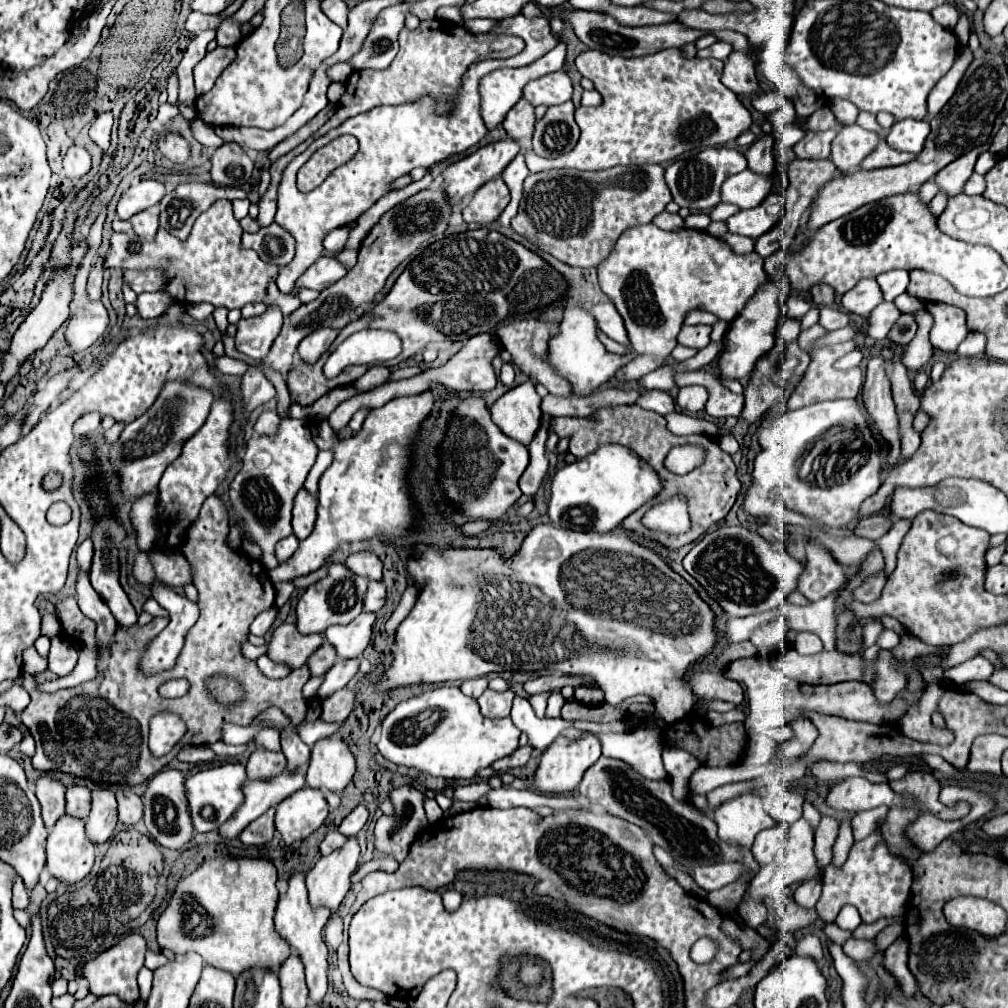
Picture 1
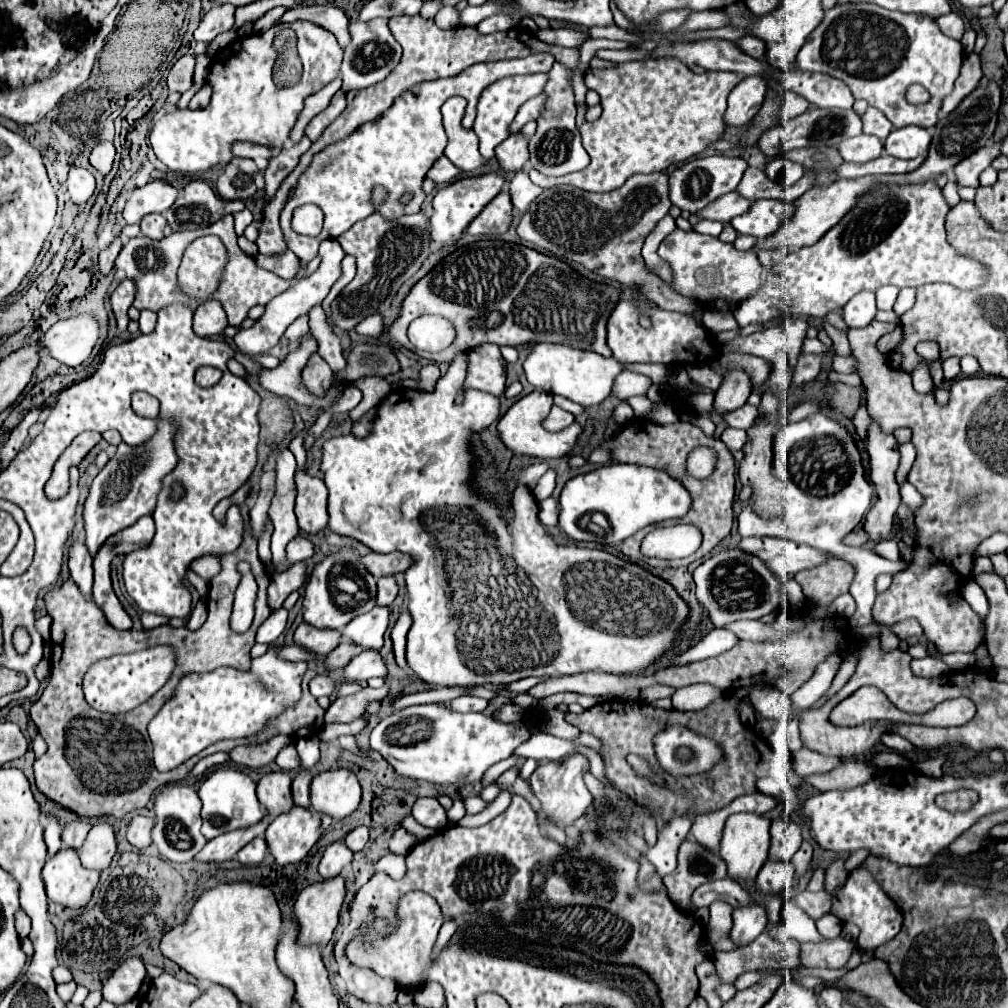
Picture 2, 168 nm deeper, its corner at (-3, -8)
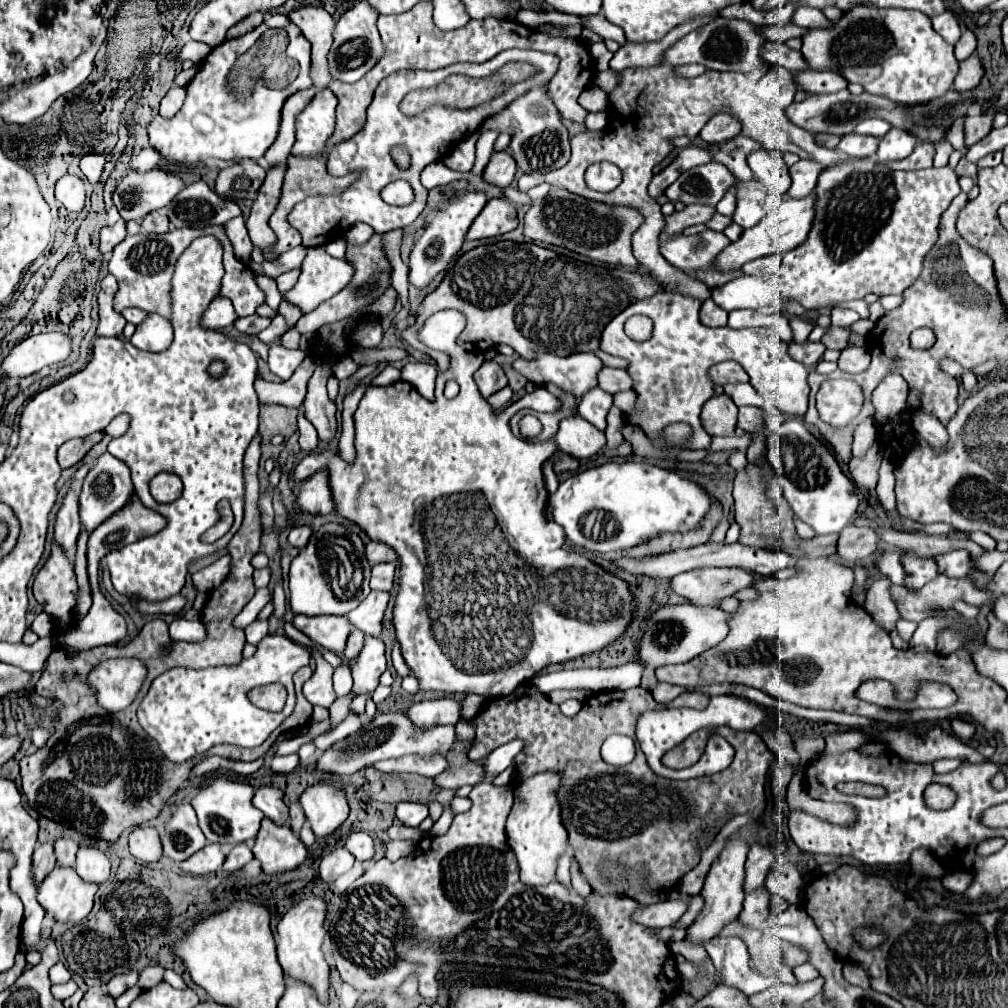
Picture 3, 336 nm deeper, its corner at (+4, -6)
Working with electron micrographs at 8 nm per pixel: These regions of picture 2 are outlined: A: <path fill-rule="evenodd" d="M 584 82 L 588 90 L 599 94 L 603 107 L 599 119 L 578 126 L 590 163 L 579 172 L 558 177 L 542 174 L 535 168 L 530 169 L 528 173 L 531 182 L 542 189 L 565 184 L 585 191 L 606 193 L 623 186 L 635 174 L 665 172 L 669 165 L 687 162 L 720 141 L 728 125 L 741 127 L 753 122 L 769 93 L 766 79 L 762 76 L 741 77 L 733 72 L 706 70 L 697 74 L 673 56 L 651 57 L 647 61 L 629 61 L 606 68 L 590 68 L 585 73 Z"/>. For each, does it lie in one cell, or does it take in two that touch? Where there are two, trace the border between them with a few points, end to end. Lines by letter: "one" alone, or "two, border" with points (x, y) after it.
A: two, border (741, 77), (728, 94), (723, 115), (723, 121), (727, 125)

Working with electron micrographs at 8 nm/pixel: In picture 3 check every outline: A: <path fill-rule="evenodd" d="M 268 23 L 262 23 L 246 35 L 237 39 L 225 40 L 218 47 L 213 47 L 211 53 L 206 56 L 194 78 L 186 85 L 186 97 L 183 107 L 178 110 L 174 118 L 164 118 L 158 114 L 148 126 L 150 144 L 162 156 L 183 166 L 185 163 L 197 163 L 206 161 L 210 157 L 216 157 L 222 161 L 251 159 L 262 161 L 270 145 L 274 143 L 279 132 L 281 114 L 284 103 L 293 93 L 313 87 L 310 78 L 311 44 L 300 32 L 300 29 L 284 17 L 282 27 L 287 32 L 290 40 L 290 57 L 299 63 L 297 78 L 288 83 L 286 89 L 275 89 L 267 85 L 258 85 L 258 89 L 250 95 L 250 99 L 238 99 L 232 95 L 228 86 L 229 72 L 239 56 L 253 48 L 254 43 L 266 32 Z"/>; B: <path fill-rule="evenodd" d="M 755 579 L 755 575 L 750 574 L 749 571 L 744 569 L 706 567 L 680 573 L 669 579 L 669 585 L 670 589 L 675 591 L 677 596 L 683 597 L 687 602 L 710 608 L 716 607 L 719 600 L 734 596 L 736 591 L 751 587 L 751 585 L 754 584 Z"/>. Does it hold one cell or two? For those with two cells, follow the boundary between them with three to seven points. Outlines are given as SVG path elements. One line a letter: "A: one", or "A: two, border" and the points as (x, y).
A: one
B: one

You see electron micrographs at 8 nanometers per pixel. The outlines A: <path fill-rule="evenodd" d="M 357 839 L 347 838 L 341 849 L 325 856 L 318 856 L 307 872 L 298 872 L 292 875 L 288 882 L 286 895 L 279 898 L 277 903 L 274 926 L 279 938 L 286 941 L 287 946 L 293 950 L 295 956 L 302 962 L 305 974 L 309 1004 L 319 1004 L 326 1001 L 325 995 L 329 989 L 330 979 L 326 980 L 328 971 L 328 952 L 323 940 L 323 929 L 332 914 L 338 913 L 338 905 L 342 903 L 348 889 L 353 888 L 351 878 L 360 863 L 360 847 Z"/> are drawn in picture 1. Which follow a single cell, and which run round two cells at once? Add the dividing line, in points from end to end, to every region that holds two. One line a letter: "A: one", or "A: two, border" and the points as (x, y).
A: two, border (304, 873), (306, 898), (310, 907), (315, 909), (322, 906), (331, 914)

